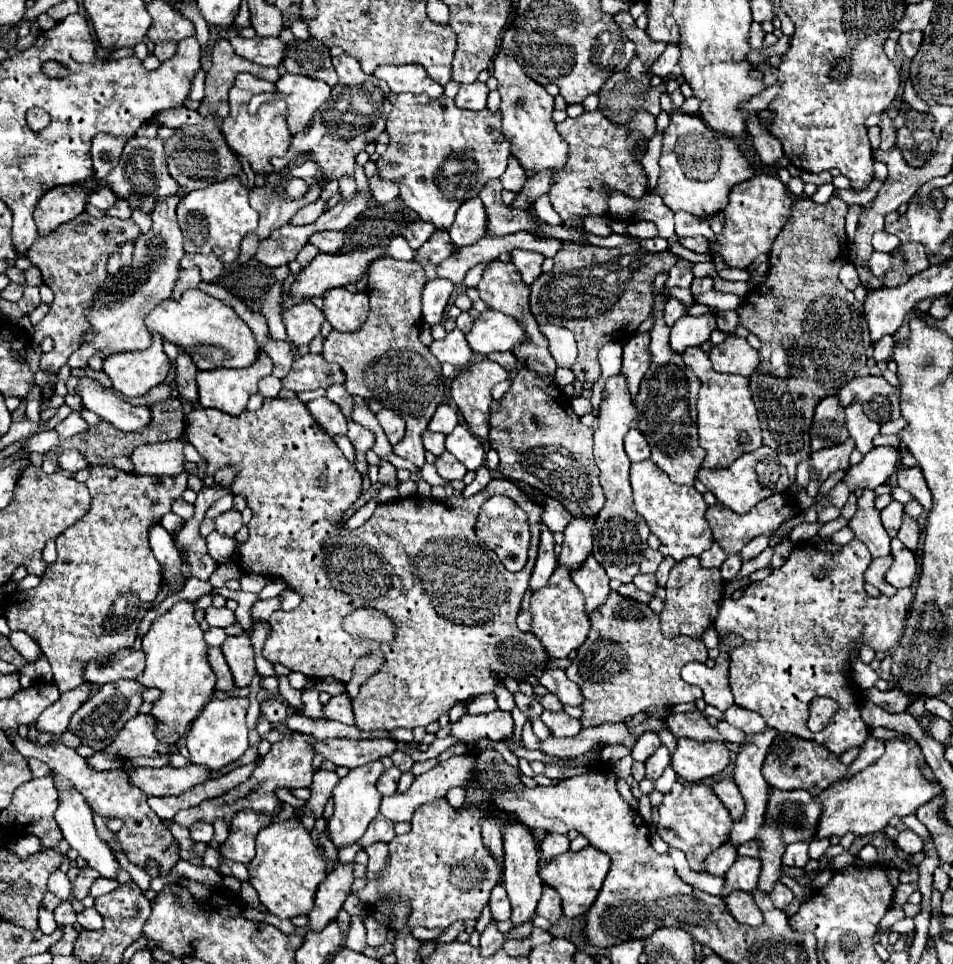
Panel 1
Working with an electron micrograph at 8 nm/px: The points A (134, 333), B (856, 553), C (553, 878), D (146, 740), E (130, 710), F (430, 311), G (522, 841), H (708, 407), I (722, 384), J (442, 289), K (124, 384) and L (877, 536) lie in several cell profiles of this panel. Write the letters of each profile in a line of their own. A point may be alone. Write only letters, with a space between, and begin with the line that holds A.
A
B
C
D
E
F J
G
H I
K
L

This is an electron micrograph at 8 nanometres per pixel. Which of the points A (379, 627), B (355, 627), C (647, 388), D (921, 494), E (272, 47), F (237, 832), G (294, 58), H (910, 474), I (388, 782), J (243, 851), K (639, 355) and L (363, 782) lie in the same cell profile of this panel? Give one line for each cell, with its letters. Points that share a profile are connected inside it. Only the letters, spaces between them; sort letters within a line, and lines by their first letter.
A B
C
D H
E
F J
G
I
K
L

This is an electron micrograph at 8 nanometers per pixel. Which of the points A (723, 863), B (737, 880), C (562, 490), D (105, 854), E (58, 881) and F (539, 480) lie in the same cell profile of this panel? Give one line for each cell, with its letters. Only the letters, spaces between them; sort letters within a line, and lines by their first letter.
A
B
C F
D
E

